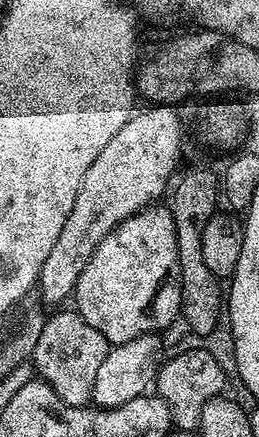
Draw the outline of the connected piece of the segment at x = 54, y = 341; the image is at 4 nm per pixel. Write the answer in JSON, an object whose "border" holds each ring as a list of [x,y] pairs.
{"border":[[[59,309],[54,312],[59,314],[51,313],[47,317],[44,332],[40,332],[40,340],[36,340],[32,363],[37,377],[48,383],[52,392],[64,400],[64,404],[85,406],[92,396],[92,384],[96,384],[96,371],[100,364],[104,364],[104,356],[110,354],[112,344],[100,336],[100,332],[96,332],[88,320],[81,318],[77,309],[69,309]]]}

